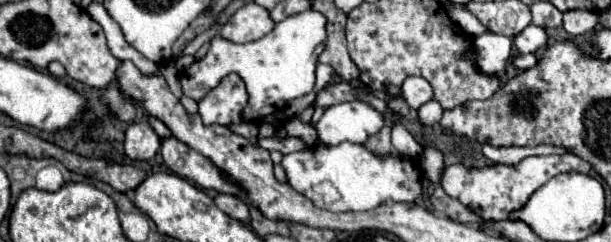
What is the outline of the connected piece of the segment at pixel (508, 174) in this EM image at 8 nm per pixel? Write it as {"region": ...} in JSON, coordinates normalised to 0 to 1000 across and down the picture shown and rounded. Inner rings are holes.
{"region":[[[923,632],[923,640],[894,640],[894,649],[861,649],[858,665],[845,682],[802,682],[802,690],[759,690],[753,674],[736,682],[727,698],[723,723],[723,773],[727,789],[750,822],[756,847],[773,864],[779,888],[789,905],[805,905],[805,913],[822,913],[831,905],[831,888],[845,864],[854,864],[867,806],[887,773],[897,740],[917,715],[930,707],[946,707],[946,715],[962,715],[969,690],[962,665]]]}

